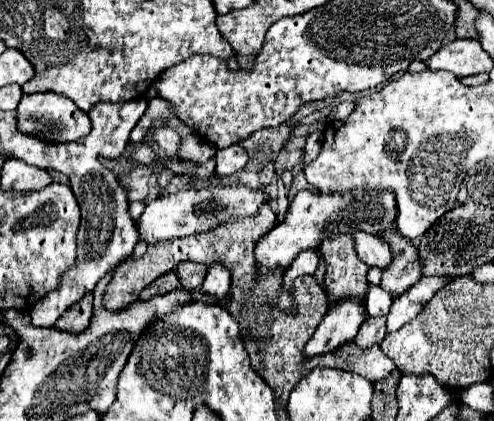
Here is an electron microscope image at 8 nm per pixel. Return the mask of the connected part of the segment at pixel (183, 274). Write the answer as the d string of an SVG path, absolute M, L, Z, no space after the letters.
M182 261L178 267L176 267L176 275L180 279L180 285L184 289L200 289L202 287L202 281L206 277L206 265L200 265L200 263L194 263L194 261Z

